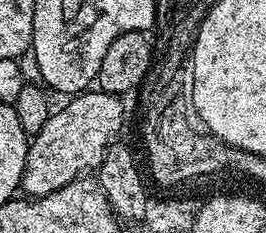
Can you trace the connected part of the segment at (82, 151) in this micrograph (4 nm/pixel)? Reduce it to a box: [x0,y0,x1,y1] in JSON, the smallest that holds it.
[20,88,123,198]

